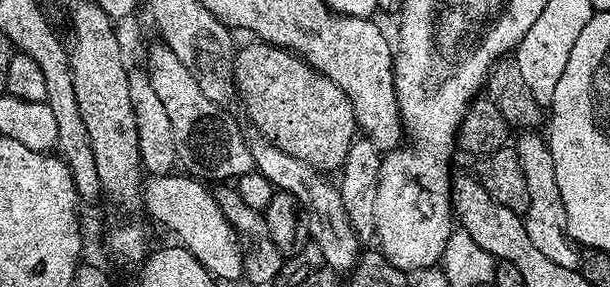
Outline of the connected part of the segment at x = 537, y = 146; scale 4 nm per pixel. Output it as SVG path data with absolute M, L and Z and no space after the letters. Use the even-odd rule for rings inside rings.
M521 133L517 143L515 139L517 160L523 169L529 194L529 204L523 212L527 237L531 237L531 245L535 245L535 249L539 249L539 253L546 255L550 261L555 261L555 265L576 271L581 266L581 251L565 227L565 210L559 197L559 185L555 185L555 169L546 136L537 134L541 133Z

